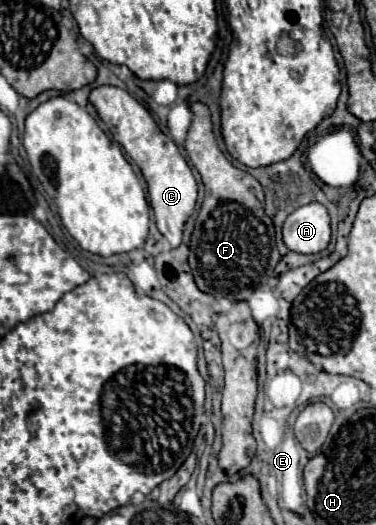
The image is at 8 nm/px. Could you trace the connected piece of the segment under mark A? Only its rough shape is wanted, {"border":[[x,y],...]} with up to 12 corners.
{"border":[[325,206],[291,212],[283,242],[297,254],[319,254],[331,240]]}

